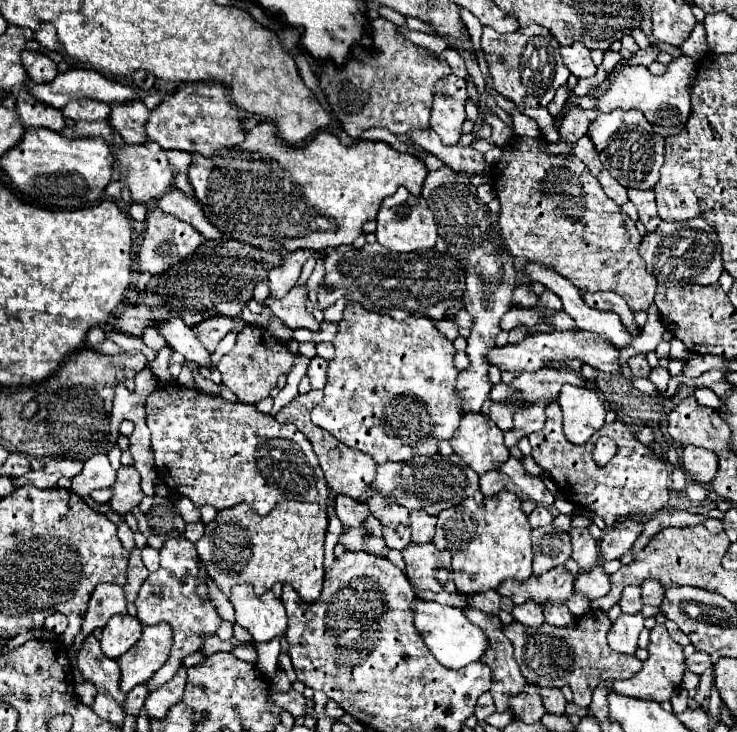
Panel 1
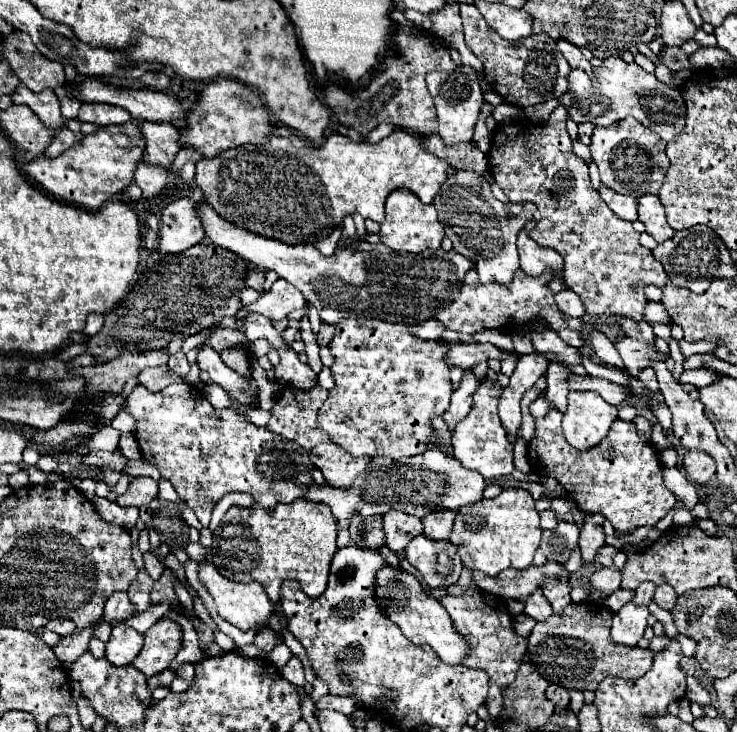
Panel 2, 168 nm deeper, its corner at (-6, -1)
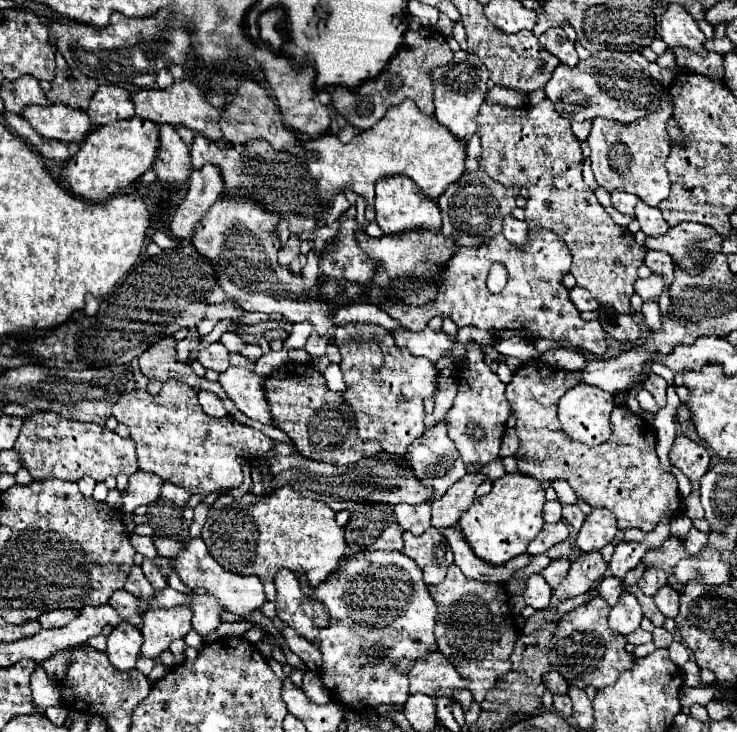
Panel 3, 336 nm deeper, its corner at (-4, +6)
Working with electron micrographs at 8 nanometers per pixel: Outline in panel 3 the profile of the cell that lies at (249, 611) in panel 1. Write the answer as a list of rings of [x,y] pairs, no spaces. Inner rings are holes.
[[[195,538],[185,546],[185,550],[175,558],[175,566],[187,588],[213,594],[223,610],[233,612],[237,616],[245,616],[245,614],[261,608],[265,602],[265,592],[263,592],[261,580],[257,576],[239,576],[239,574],[233,574],[233,572],[227,572],[225,568],[221,568],[213,560],[213,556],[209,554],[209,550],[201,538]]]

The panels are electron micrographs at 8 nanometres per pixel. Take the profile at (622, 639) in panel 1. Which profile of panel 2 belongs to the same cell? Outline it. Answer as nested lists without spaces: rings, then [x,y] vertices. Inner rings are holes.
[[[627,603],[613,615],[613,625],[611,625],[611,639],[619,645],[635,647],[637,641],[643,637],[645,627],[647,627],[647,617],[649,611],[647,607],[639,607],[635,603]]]

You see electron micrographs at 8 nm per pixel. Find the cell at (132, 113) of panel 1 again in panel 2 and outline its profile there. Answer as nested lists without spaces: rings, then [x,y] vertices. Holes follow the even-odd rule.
[[[141,123],[141,133],[147,141],[143,161],[153,167],[163,167],[165,171],[173,169],[173,159],[181,151],[179,131],[171,123]]]

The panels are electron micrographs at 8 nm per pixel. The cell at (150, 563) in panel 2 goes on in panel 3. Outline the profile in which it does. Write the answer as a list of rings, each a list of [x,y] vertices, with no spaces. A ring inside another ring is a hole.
[[[143,560],[141,568],[143,568],[143,574],[147,576],[147,580],[151,582],[151,586],[153,586],[155,590],[163,590],[163,588],[167,586],[167,580],[163,578],[161,568],[159,568],[159,566],[155,566],[155,562],[153,562],[153,560]]]

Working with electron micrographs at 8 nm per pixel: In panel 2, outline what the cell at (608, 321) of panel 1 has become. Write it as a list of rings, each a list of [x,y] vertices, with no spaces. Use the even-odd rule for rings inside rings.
[[[521,229],[517,235],[517,249],[519,249],[519,259],[521,259],[521,269],[527,275],[541,275],[545,269],[555,271],[557,277],[563,279],[563,259],[557,251],[541,247],[529,237],[527,229]]]

